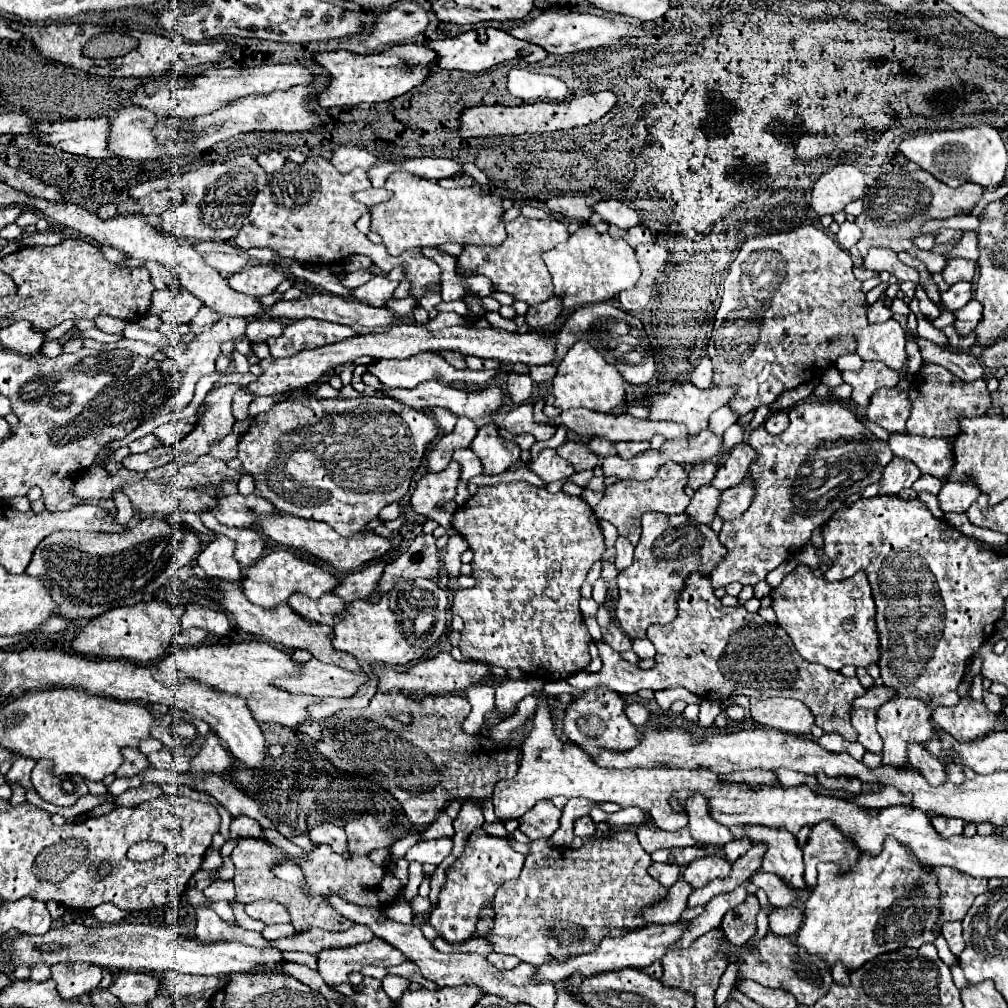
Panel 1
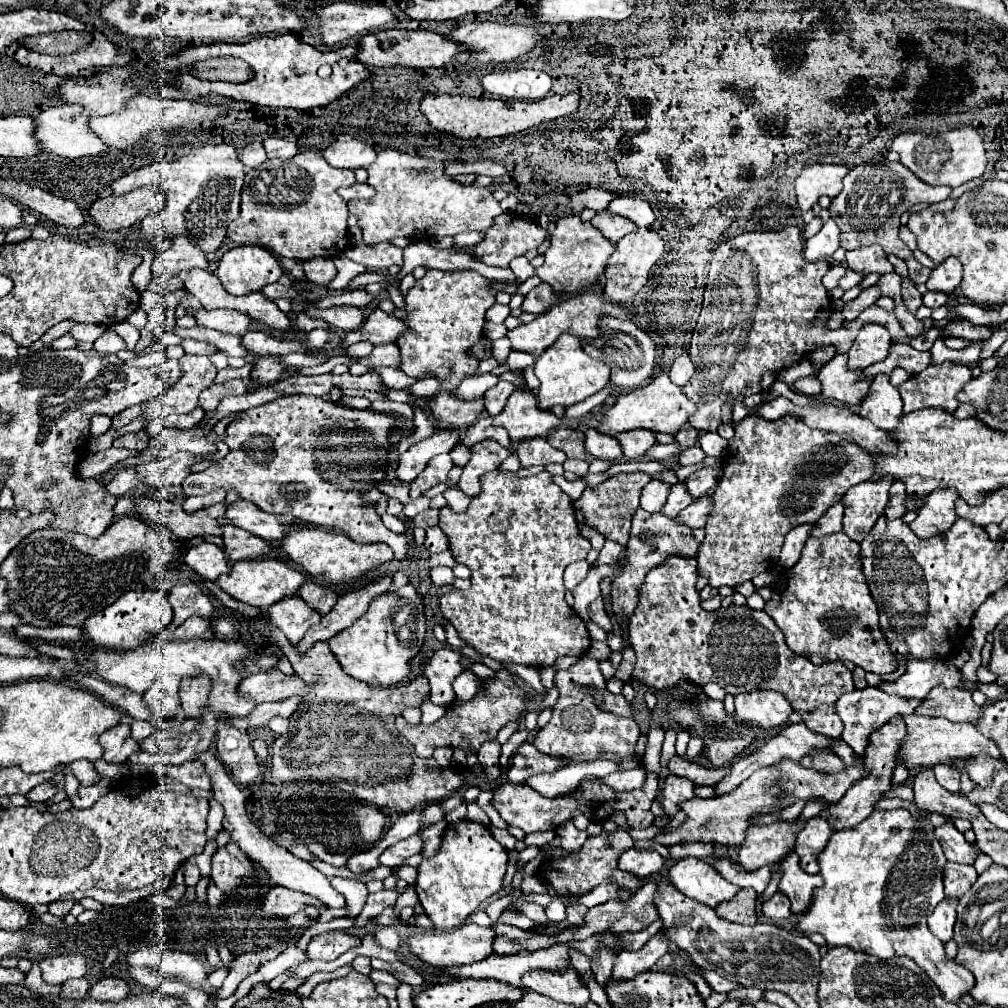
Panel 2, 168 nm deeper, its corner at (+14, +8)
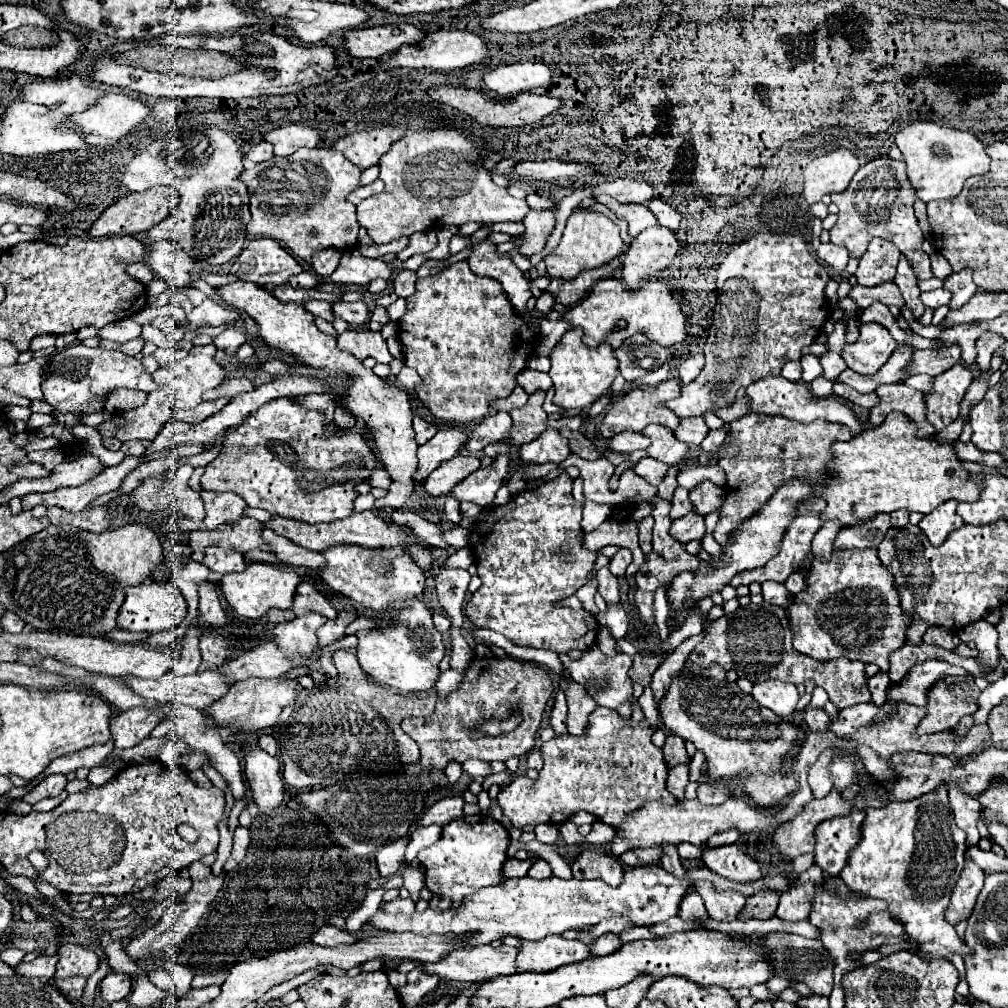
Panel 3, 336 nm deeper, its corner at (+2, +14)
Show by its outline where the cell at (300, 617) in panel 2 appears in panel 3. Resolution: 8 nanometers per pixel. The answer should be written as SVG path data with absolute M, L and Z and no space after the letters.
M310 612L304 614L292 622L284 622L278 624L274 628L274 642L280 650L284 650L286 658L292 660L294 668L302 668L308 666L308 658L312 656L312 652L318 646L318 638L316 638L316 630L326 622L328 618Z

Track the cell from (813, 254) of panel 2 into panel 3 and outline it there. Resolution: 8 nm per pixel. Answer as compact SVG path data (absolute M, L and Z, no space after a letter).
M832 242L820 244L816 256L818 256L826 266L830 266L830 268L834 268L834 270L844 270L846 264L848 264L848 252L846 252L846 248L844 248L844 246L840 248L840 246L832 244Z

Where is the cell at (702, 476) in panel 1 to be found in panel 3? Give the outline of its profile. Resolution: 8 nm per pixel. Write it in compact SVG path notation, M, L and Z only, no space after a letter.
M722 426L722 428L718 428L718 430L710 430L710 434L706 436L706 440L702 442L702 450L706 450L706 452L718 452L720 450L720 446L724 444L724 440L726 440L726 428Z

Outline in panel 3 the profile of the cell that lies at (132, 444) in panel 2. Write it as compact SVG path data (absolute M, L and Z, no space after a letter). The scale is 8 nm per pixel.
M128 440L128 442L122 444L120 450L122 450L126 456L142 456L148 446L150 446L150 442L146 442L146 440Z

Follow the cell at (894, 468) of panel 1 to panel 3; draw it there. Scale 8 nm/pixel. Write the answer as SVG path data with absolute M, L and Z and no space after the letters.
M882 514L862 526L842 528L834 540L834 548L876 548L890 528L890 516Z

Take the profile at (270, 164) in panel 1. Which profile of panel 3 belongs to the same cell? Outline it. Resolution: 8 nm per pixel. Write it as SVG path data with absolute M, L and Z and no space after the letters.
M260 142L256 146L250 148L250 152L246 154L246 158L250 162L264 162L264 160L270 160L274 154L272 154L272 146L266 144L266 142Z

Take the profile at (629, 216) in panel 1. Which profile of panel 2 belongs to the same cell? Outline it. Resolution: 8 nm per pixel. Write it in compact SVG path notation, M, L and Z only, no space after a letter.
M626 196L614 198L614 202L610 202L610 206L608 206L608 212L618 214L618 216L626 216L640 228L642 226L648 228L654 222L652 208L648 206L648 202L644 202L640 198L626 198Z

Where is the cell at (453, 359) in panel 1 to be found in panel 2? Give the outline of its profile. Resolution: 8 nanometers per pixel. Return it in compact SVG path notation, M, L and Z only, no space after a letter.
M426 270L426 276L416 280L412 290L406 294L406 324L410 330L396 340L402 354L402 370L414 378L424 378L426 372L432 372L436 378L444 380L444 388L430 402L430 412L446 426L468 426L484 410L482 398L460 402L450 396L450 390L458 386L462 378L474 374L478 366L478 360L470 358L468 350L482 336L484 312L494 304L494 294L496 290L490 288L490 280L470 270Z

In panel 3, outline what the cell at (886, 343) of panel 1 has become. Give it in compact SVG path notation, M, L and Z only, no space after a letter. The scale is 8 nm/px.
M862 324L860 338L854 344L842 348L842 358L846 366L858 374L876 374L890 354L894 352L896 342L890 332L880 324Z

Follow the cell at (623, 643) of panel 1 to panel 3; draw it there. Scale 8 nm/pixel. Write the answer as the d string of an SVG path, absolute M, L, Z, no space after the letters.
M600 568L596 572L596 580L598 580L598 592L602 594L602 598L606 600L606 604L616 604L620 600L618 594L618 578L610 572L610 568Z

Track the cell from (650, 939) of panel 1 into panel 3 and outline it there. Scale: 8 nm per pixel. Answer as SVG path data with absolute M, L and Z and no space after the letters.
M476 946L476 948L460 948L448 952L442 960L434 964L424 964L424 972L436 974L444 980L452 982L486 982L498 976L516 972L516 954L518 950L512 946Z

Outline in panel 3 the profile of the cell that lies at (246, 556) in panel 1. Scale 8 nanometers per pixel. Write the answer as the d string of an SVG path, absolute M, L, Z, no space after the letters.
M268 528L262 532L262 538L272 548L272 554L276 554L276 558L280 562L284 562L286 566L306 566L310 570L320 572L324 568L324 564L326 564L324 556L320 556L316 552L310 552L310 550L298 546L298 544L292 544L288 538L276 536Z

